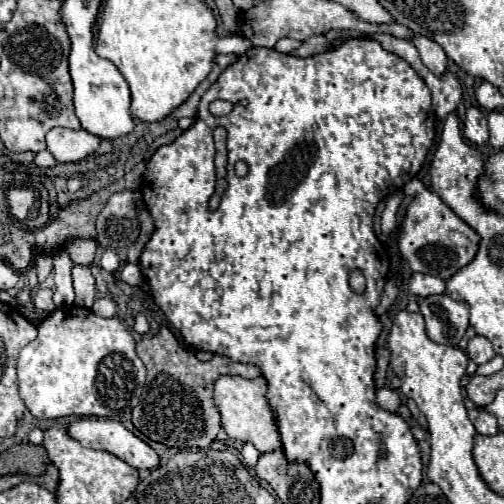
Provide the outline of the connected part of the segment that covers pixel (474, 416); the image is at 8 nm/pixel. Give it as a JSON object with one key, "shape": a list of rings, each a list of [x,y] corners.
{"shape":[[[471,409],[469,411],[469,421],[475,425],[477,433],[481,433],[481,435],[497,435],[499,433],[495,417],[481,411],[481,409]]]}

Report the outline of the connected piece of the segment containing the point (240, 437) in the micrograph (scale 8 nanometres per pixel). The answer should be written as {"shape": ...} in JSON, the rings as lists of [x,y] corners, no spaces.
{"shape":[[[231,375],[219,377],[215,381],[215,393],[213,393],[213,401],[221,413],[221,423],[225,433],[241,443],[247,441],[253,443],[261,453],[269,453],[281,447],[279,427],[275,427],[275,415],[267,403],[265,393],[267,393],[267,381],[263,377],[243,379]]]}

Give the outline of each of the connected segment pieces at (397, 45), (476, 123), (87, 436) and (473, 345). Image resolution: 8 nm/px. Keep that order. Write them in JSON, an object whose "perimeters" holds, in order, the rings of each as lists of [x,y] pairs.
{"perimeters":[[[[369,35],[373,39],[377,39],[387,51],[403,57],[403,55],[417,55],[417,49],[411,41],[403,41],[403,39],[395,39],[393,35]]],[[[469,107],[467,117],[465,117],[465,127],[463,127],[465,137],[473,145],[485,145],[489,141],[489,127],[487,127],[487,117],[479,107]]],[[[79,419],[69,425],[69,435],[81,445],[107,451],[135,469],[153,469],[159,465],[159,455],[139,437],[111,419]]],[[[477,335],[477,337],[473,337],[473,339],[469,341],[469,345],[467,345],[467,355],[469,355],[471,361],[475,361],[477,365],[481,365],[481,363],[491,361],[491,359],[495,357],[495,351],[493,351],[493,345],[491,345],[489,339]]]]}

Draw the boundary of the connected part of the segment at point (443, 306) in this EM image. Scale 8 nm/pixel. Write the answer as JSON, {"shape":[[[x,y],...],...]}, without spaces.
{"shape":[[[445,293],[421,299],[419,309],[427,323],[427,337],[435,343],[457,345],[469,327],[469,307]]]}

